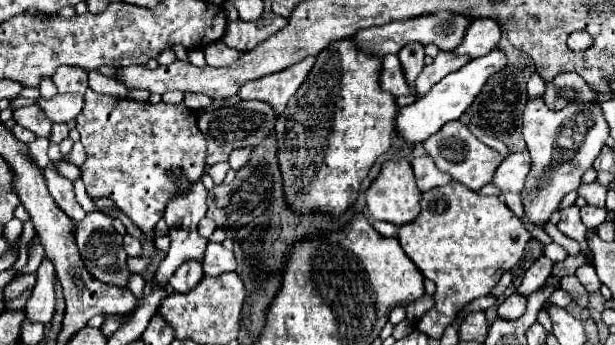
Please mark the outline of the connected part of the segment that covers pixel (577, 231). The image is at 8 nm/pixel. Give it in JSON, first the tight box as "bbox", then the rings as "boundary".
{"bbox":[557,205,589,253],"boundary":[[[571,205],[569,209],[563,209],[563,211],[561,211],[561,221],[557,223],[557,229],[559,229],[565,237],[577,241],[581,251],[584,253],[589,251],[585,239],[587,229],[583,227],[583,223],[581,223],[581,219],[579,219],[579,207]]]}

